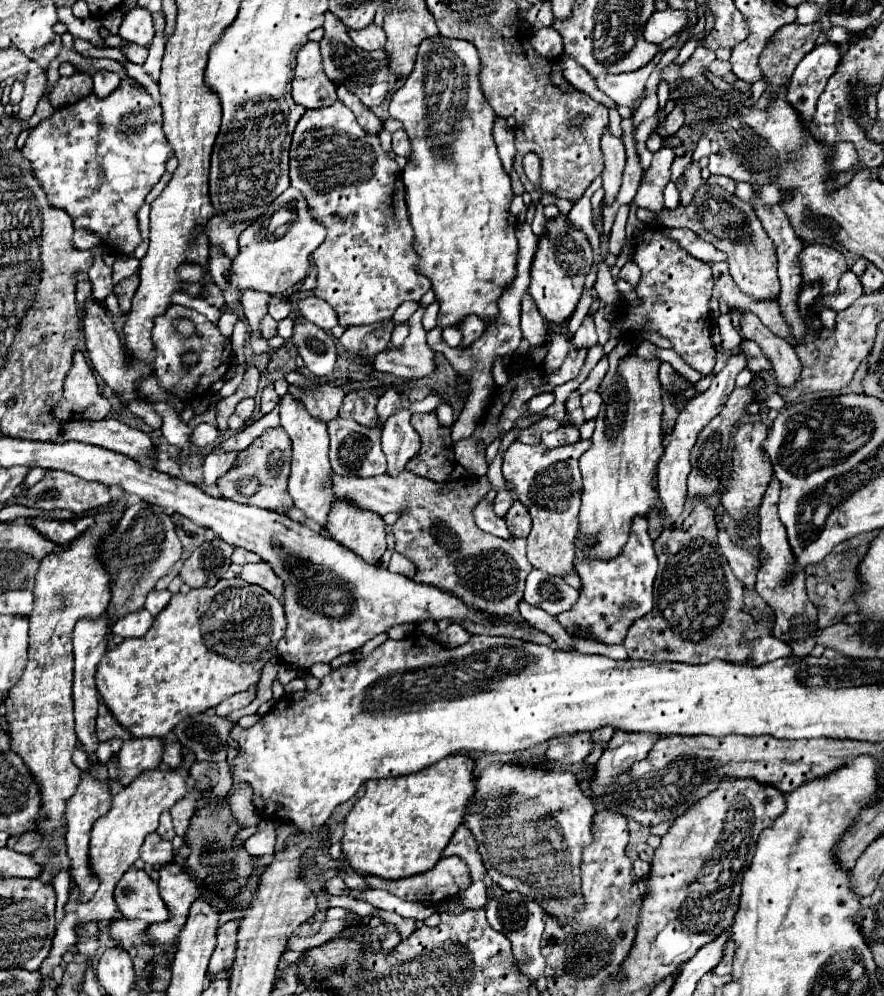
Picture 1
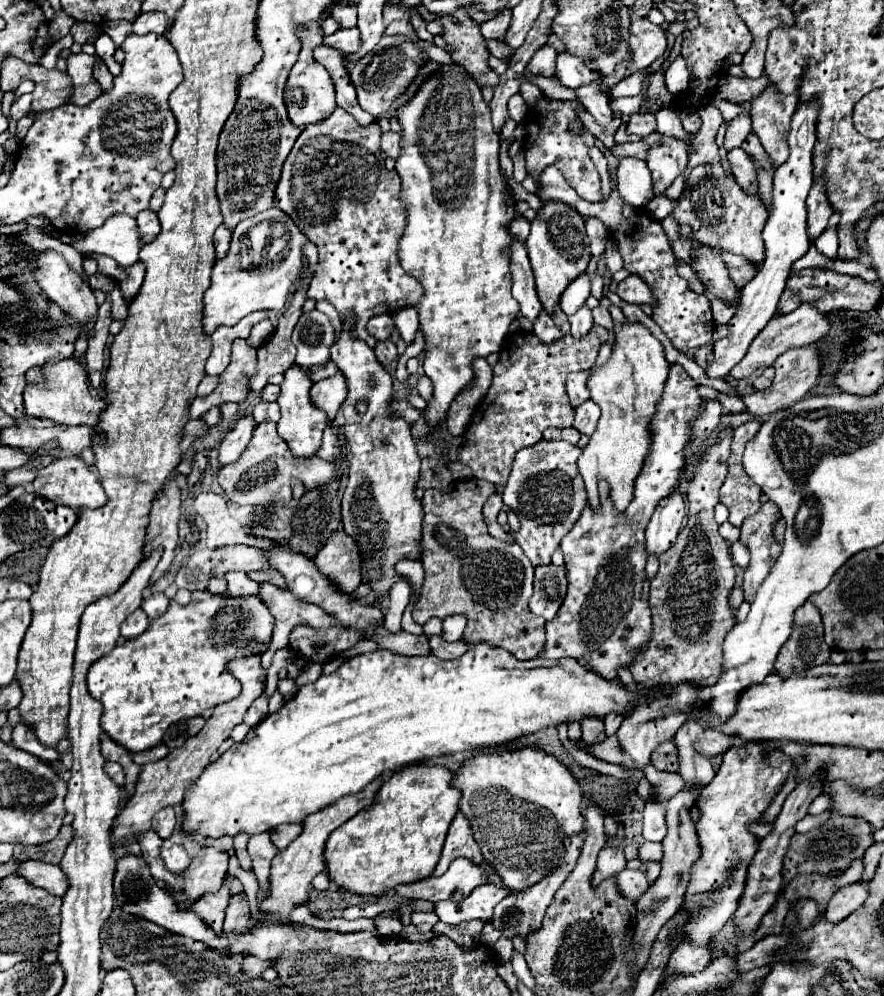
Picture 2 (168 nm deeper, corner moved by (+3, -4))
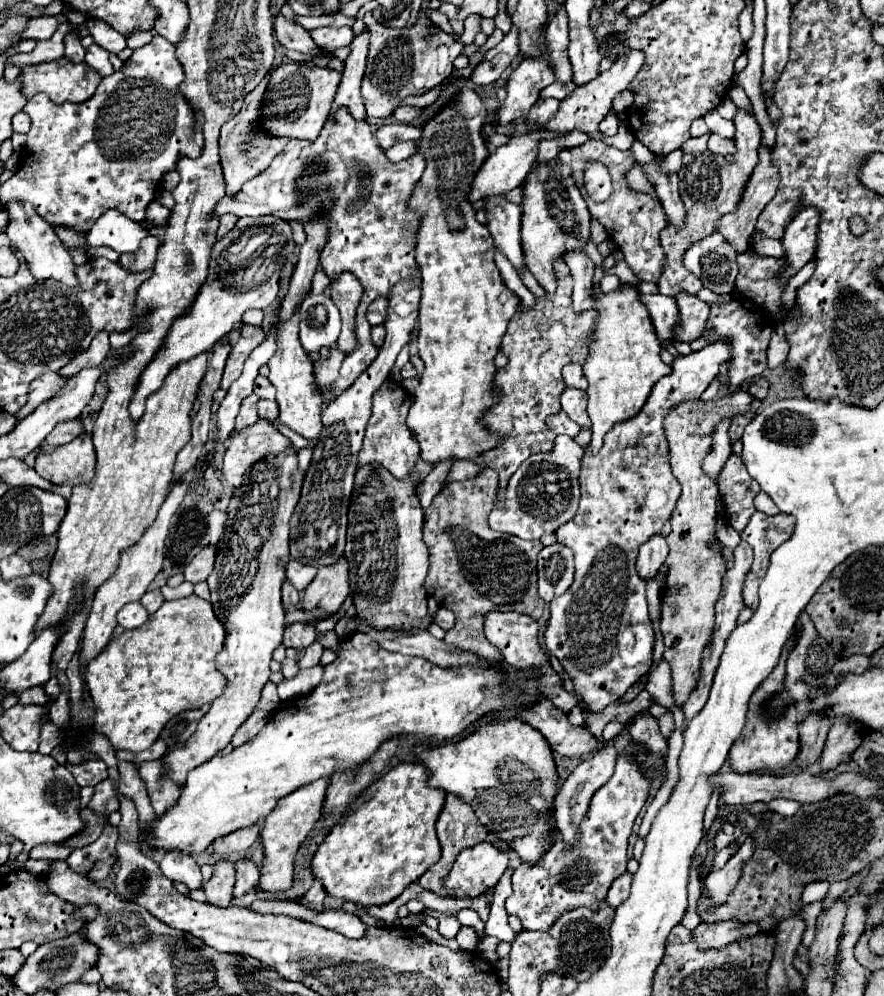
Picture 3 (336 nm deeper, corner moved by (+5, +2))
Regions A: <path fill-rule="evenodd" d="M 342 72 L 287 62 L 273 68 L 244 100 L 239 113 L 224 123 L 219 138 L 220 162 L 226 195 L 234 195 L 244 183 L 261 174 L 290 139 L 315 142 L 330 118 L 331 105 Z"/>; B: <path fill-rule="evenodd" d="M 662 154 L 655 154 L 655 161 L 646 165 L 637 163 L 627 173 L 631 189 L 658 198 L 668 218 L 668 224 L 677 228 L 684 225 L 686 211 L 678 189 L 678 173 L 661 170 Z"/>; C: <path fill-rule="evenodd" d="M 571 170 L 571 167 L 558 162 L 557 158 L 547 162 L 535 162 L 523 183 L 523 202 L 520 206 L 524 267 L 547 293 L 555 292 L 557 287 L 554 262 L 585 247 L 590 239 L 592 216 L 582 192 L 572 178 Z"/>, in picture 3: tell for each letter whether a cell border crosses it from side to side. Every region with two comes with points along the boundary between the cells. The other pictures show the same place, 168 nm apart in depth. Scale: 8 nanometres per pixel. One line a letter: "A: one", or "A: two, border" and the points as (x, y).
A: two, border (270, 74), (260, 102), (259, 123), (266, 134), (285, 136), (289, 139)
B: two, border (641, 165), (640, 168), (653, 187), (657, 197)
C: one

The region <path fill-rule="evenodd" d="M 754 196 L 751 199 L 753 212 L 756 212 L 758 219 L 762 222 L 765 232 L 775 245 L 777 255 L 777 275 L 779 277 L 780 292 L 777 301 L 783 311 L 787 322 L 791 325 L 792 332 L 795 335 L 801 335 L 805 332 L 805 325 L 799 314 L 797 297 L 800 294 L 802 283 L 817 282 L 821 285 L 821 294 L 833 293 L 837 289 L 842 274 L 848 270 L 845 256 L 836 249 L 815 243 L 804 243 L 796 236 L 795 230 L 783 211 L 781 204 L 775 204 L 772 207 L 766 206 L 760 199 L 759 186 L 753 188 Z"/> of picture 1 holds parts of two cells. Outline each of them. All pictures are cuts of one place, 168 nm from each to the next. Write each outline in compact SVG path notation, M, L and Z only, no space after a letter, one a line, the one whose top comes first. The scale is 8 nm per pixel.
M755 186L753 192L754 196L753 199L751 199L753 212L756 212L758 219L762 222L762 226L764 226L765 232L775 245L777 275L780 283L780 292L777 301L779 302L785 318L787 318L787 322L791 325L793 334L801 335L805 332L805 325L800 317L797 304L797 297L798 294L800 294L801 284L803 283L799 255L800 252L804 250L806 243L802 242L800 238L796 236L795 230L792 228L792 224L787 214L784 213L783 206L781 206L780 203L768 207L765 202L760 199L759 186Z
M806 243L799 255L802 282L820 283L821 294L833 293L842 274L848 270L844 258L842 253L830 246Z

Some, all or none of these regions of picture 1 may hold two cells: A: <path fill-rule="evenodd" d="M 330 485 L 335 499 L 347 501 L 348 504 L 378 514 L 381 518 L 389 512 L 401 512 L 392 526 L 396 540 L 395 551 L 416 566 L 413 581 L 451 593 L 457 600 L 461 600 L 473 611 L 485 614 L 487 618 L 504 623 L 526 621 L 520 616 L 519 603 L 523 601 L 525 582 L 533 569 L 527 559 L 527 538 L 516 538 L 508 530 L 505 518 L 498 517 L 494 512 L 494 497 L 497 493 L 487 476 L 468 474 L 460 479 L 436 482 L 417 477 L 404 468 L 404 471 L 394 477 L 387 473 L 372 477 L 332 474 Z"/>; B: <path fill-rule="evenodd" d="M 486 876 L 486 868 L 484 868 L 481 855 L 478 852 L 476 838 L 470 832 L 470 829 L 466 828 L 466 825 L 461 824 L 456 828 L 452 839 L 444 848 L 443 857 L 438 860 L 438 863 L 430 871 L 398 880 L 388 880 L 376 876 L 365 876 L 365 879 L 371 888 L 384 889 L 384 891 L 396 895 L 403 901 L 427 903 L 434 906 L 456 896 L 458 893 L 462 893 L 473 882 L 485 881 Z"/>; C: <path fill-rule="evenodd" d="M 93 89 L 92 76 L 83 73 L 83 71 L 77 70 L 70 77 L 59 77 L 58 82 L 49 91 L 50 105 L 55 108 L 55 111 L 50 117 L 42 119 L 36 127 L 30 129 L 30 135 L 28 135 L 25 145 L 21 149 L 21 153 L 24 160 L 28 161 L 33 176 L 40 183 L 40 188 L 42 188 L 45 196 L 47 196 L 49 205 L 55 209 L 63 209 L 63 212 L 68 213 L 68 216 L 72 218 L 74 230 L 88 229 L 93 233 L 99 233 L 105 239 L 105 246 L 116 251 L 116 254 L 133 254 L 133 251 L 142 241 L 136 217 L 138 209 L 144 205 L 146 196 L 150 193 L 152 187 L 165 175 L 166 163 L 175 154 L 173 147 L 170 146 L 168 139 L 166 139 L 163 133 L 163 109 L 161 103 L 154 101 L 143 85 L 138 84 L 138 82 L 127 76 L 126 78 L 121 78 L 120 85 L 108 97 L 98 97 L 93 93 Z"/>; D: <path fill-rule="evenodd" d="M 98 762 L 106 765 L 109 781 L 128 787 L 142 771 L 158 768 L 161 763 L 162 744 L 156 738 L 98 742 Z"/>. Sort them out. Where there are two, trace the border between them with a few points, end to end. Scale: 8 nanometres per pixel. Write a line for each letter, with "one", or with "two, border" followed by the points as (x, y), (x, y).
A: two, border (492, 489), (473, 507), (473, 520), (485, 532), (490, 532), (507, 539), (517, 538)
B: two, border (443, 856), (459, 856), (467, 864), (469, 875), (473, 881)
C: two, border (92, 93), (73, 102), (55, 109)
D: two, border (124, 741), (115, 753), (106, 764)

